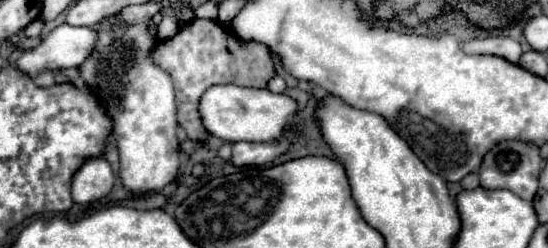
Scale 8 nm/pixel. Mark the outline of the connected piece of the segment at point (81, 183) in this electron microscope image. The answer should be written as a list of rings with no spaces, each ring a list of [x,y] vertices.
[[[87,157],[73,175],[71,195],[75,203],[89,203],[105,197],[113,187],[115,175],[105,157]]]

